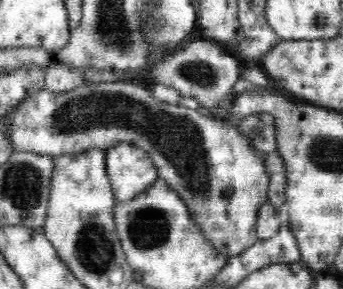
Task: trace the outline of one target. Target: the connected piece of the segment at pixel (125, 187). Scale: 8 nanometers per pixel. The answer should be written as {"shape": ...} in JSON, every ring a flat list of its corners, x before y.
{"shape":[[121,142,108,148,105,166,116,203,135,199,158,178,155,162,144,149,132,143]]}

